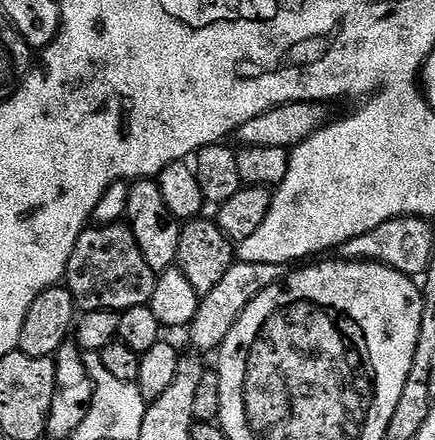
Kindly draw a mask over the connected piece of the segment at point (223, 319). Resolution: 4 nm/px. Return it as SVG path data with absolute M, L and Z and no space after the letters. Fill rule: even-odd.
M236 262L221 277L221 281L214 286L213 291L202 296L199 300L199 308L193 317L189 333L191 333L191 343L196 352L204 353L212 347L218 349L223 346L223 339L233 329L237 317L244 309L254 301L269 285L279 282L285 274L283 267L277 265L261 265L260 263L240 263Z

